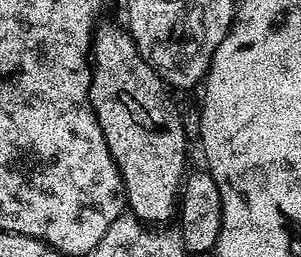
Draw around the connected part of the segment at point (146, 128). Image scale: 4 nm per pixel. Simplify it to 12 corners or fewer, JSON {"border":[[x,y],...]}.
{"border":[[116,23],[97,28],[88,97],[131,216],[173,220],[184,125]]}

